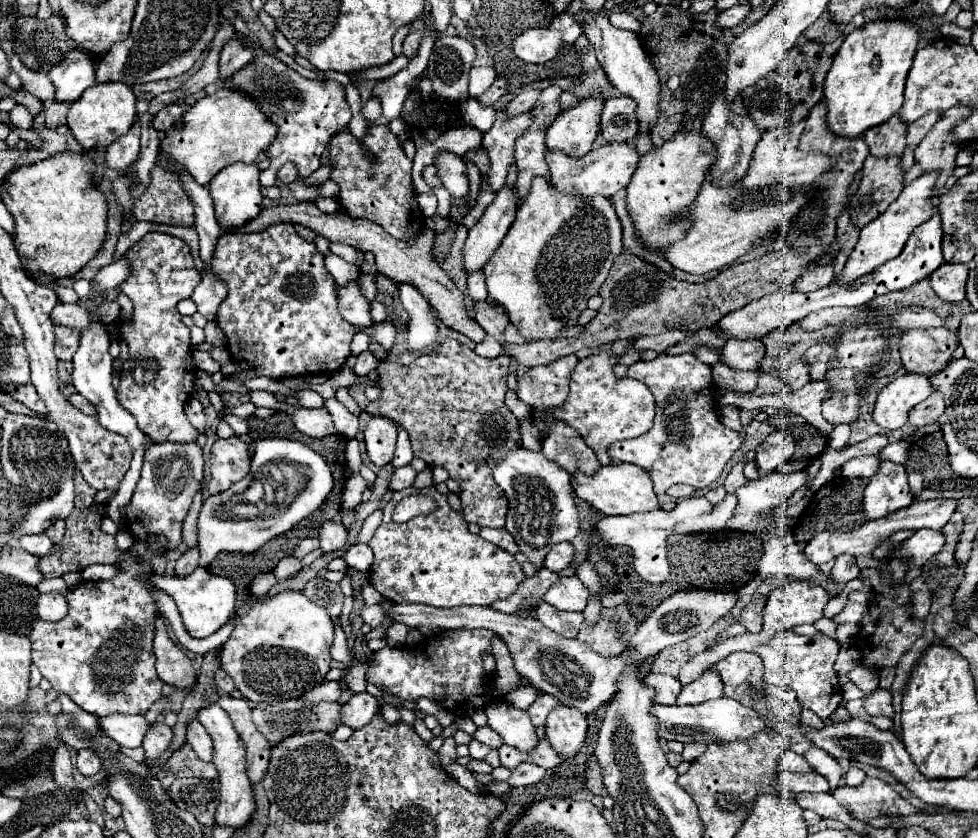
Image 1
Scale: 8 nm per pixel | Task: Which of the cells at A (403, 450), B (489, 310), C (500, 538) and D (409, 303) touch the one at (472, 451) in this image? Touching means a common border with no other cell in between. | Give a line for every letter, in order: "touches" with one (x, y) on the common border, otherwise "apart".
A: touches (408, 438)
B: touches (496, 339)
C: touches (493, 527)
D: touches (429, 348)

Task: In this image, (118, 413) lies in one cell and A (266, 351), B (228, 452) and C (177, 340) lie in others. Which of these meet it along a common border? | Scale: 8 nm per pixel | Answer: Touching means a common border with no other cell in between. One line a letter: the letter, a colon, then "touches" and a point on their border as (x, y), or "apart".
A: apart
B: apart
C: touches (129, 413)

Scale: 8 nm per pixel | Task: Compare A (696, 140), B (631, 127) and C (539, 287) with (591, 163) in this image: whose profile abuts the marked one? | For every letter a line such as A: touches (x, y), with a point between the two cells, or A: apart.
A: touches (633, 172)
B: touches (621, 142)
C: touches (576, 192)

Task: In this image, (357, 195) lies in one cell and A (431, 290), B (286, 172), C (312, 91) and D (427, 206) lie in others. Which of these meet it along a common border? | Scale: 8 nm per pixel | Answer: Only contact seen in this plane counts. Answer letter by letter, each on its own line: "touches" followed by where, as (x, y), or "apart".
A: touches (382, 227)
B: apart
C: touches (336, 135)
D: touches (418, 205)

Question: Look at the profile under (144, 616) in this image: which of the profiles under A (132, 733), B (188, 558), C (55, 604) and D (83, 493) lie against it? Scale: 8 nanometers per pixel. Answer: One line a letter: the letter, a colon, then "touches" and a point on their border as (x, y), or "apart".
A: touches (120, 714)
B: apart
C: touches (62, 617)
D: touches (119, 558)

